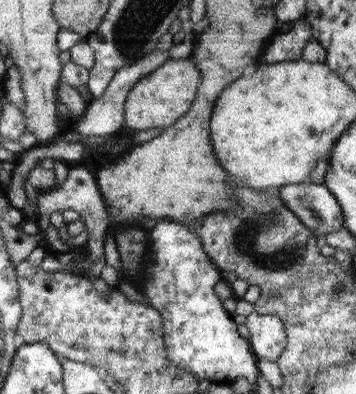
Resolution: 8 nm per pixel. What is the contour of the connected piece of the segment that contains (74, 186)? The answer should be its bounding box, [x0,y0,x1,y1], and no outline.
[37,164,108,264]

